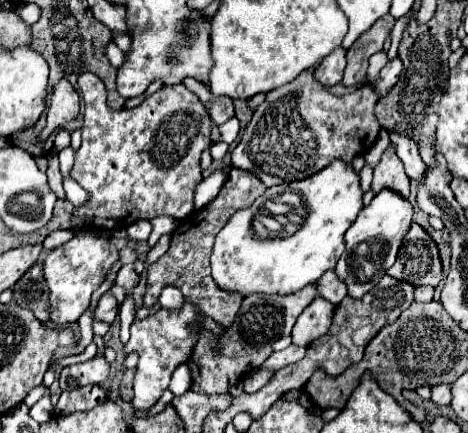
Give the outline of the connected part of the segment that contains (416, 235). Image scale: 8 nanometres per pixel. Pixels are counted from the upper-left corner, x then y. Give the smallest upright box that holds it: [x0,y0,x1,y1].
[388,223,442,287]

